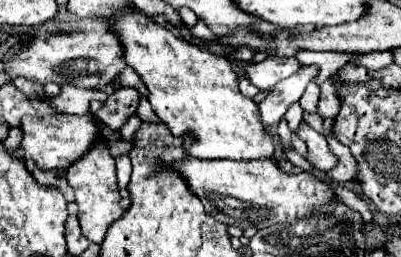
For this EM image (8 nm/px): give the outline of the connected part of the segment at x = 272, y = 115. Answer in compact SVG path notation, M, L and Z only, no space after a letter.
M303 65L297 73L293 73L291 77L279 81L279 85L275 85L269 95L259 103L259 111L261 111L261 121L265 125L265 129L271 129L273 125L277 125L283 115L287 113L289 105L299 101L305 87L309 85L311 79L315 79L319 75L319 67L317 65Z

